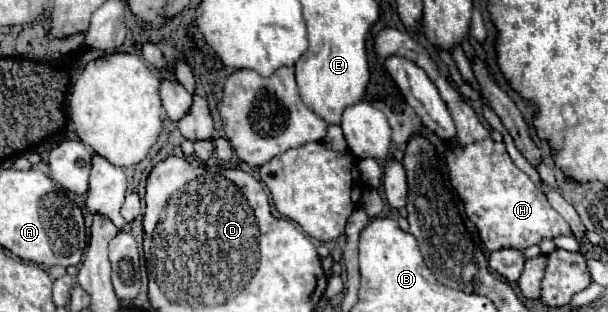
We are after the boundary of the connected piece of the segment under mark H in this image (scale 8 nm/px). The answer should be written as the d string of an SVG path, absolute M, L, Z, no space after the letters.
M385 27L375 37L375 51L383 53L383 57L405 57L417 63L429 79L437 85L441 97L451 109L453 121L457 125L457 139L449 143L447 147L447 165L449 165L449 177L451 185L457 189L459 197L465 203L467 217L477 225L479 237L487 251L497 251L503 247L517 247L527 249L535 243L541 243L543 239L555 239L559 236L569 236L572 232L561 215L549 205L543 191L535 187L535 183L525 175L509 157L507 149L499 151L497 141L491 139L491 133L487 127L481 125L475 111L461 101L461 95L447 83L447 79L441 77L435 61L429 57L429 53L409 37L409 33Z

